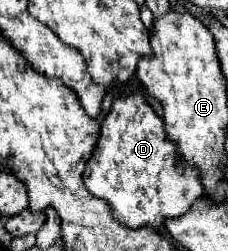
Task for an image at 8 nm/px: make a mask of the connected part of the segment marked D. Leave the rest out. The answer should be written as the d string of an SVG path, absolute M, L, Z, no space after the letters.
M140 87L120 91L100 123L100 141L84 169L88 191L114 209L114 217L130 227L160 227L164 219L184 215L204 193L198 169L184 163L168 141L162 119L148 105Z

